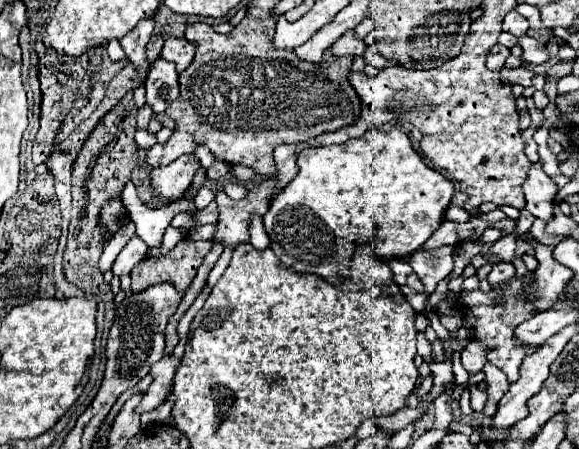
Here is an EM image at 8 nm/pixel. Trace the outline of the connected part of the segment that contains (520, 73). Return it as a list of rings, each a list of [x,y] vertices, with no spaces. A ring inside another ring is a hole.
[[[517,67],[515,69],[503,68],[501,71],[501,79],[504,83],[514,85],[523,85],[524,88],[529,87],[533,83],[533,77],[535,77],[535,71],[529,71],[523,67]]]

